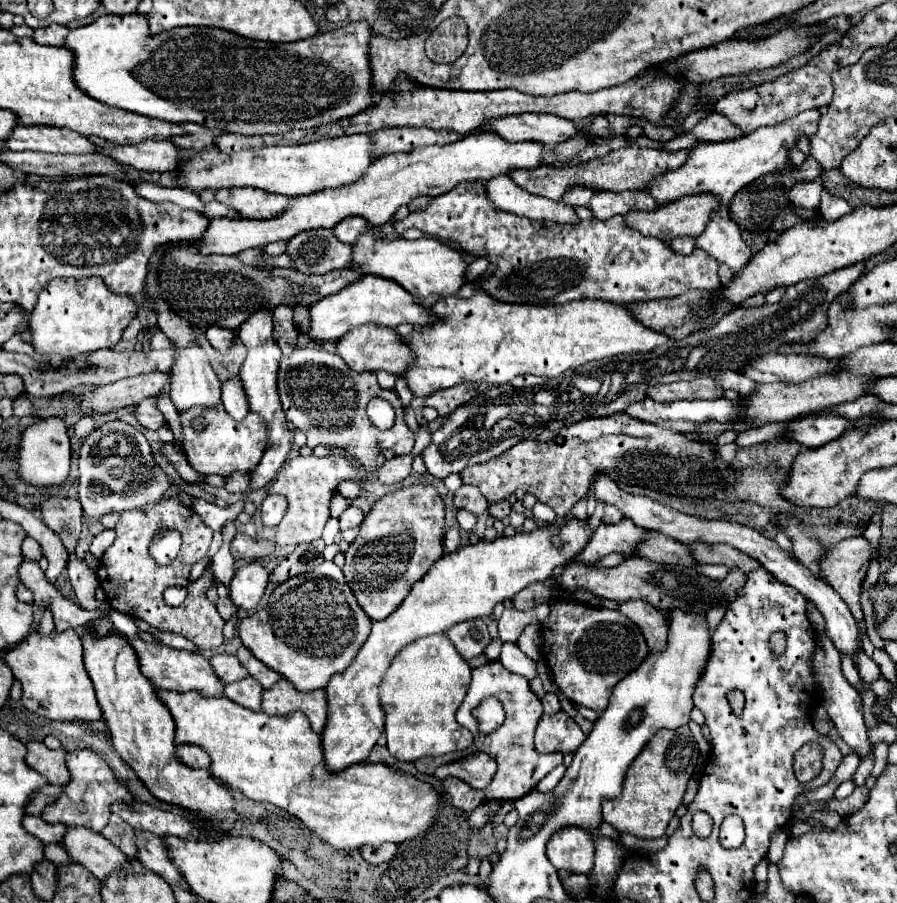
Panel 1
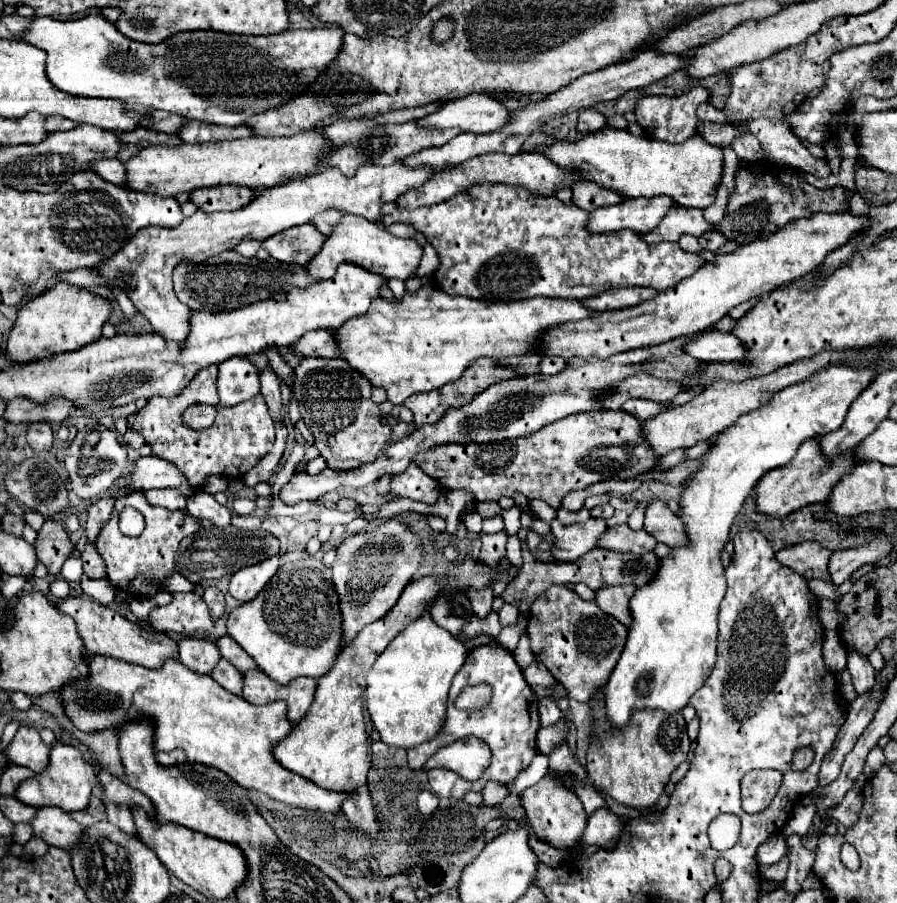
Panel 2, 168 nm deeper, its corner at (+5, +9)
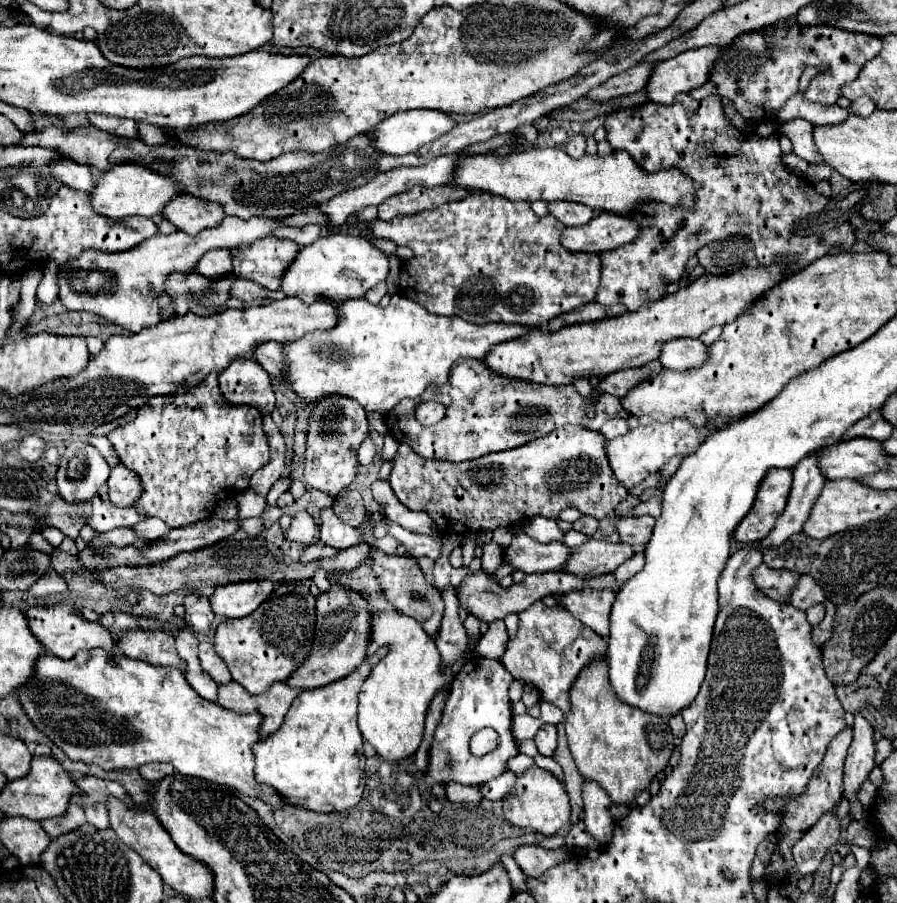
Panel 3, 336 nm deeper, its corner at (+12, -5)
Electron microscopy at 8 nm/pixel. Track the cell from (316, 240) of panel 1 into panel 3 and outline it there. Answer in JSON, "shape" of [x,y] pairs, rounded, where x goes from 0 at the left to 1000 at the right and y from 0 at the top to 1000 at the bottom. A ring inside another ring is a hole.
{"shape":[[[294,262],[283,269],[259,276],[261,305],[285,311],[288,316],[308,322],[312,318],[312,302],[326,289],[332,274],[321,265]]]}

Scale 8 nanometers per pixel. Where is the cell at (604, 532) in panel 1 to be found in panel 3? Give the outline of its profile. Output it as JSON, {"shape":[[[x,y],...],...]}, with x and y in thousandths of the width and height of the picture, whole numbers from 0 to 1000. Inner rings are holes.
{"shape":[[[573,590],[571,601],[562,606],[560,619],[573,630],[586,637],[624,632],[633,621],[635,606],[629,601],[600,601],[586,590]]]}

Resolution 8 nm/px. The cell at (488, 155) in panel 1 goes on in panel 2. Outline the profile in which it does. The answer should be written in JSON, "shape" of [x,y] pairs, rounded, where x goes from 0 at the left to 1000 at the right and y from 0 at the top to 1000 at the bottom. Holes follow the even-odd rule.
{"shape":[[[440,178],[436,185],[409,181],[400,185],[394,196],[385,196],[373,185],[362,185],[347,196],[322,200],[307,209],[289,212],[289,218],[284,218],[280,227],[273,227],[266,234],[229,236],[222,231],[213,240],[206,240],[193,254],[182,251],[155,254],[155,258],[151,258],[151,262],[146,262],[144,269],[124,287],[124,293],[108,293],[106,300],[119,307],[122,316],[128,316],[133,322],[142,324],[142,329],[148,333],[155,347],[159,347],[166,353],[173,369],[177,369],[184,378],[195,378],[197,382],[204,382],[204,378],[213,367],[211,355],[215,344],[208,338],[204,338],[193,324],[191,302],[200,289],[204,287],[229,289],[235,282],[262,276],[273,265],[295,267],[307,258],[313,258],[329,249],[340,249],[351,238],[362,236],[367,231],[396,236],[407,243],[420,245],[420,240],[425,238],[425,229],[429,225],[445,220],[449,214],[458,209],[467,209],[474,200],[478,200],[487,192],[489,189],[478,187],[476,183],[456,185],[449,183],[449,178]]]}

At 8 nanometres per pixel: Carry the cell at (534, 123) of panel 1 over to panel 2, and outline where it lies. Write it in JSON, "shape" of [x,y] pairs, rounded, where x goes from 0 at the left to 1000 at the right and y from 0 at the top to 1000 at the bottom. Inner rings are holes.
{"shape":[[[525,103],[496,114],[480,130],[467,132],[467,138],[480,141],[512,141],[525,147],[552,147],[570,132],[570,121],[541,103]]]}

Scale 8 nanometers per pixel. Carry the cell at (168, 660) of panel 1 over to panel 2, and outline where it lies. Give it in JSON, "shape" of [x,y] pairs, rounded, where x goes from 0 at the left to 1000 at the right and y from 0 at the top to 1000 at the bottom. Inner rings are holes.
{"shape":[[[75,661],[68,668],[64,668],[64,674],[72,681],[81,683],[88,697],[88,703],[95,710],[97,721],[106,725],[128,728],[142,734],[153,734],[166,741],[177,741],[186,730],[200,730],[200,717],[193,705],[186,701],[166,701],[155,690],[148,690],[139,683],[135,683],[130,677],[122,674],[119,670],[113,670],[108,666],[90,663],[90,661]]]}

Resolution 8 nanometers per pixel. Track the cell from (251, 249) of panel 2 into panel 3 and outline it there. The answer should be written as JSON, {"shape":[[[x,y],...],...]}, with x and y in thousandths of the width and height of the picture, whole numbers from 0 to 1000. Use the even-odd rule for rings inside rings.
{"shape":[[[236,276],[236,278],[227,280],[221,287],[216,300],[227,305],[227,307],[232,307],[232,309],[245,309],[245,307],[259,302],[259,287],[256,287],[254,278]]]}

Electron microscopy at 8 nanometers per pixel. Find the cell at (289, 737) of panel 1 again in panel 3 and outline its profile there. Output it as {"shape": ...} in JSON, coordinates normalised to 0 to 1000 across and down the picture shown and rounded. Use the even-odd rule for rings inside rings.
{"shape":[[[103,719],[103,721],[89,721],[85,723],[80,730],[69,732],[62,730],[56,721],[47,721],[38,734],[38,743],[36,750],[29,754],[29,759],[22,759],[16,770],[20,772],[27,790],[31,792],[31,796],[40,803],[40,807],[45,812],[49,812],[58,823],[62,823],[80,843],[94,843],[94,845],[107,845],[111,847],[116,854],[132,854],[132,852],[154,852],[161,845],[169,845],[169,843],[178,843],[178,845],[190,845],[201,858],[207,860],[223,860],[243,869],[256,869],[261,874],[265,874],[268,878],[274,878],[279,883],[292,885],[301,891],[312,891],[317,894],[317,887],[312,885],[312,880],[308,880],[308,876],[303,876],[299,869],[288,869],[283,863],[283,847],[281,847],[281,823],[290,821],[288,814],[288,805],[290,805],[290,792],[288,790],[263,790],[263,787],[254,787],[247,785],[245,781],[223,774],[219,770],[219,765],[214,765],[214,761],[210,761],[210,754],[205,752],[205,745],[196,739],[178,739],[178,736],[169,736],[169,734],[161,734],[158,730],[143,730],[138,725],[129,725],[129,723],[118,723],[116,719]]]}

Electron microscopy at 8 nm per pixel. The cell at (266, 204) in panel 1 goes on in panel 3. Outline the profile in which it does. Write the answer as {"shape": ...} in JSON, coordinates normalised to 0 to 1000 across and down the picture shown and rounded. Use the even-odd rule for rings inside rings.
{"shape":[[[194,216],[183,229],[181,240],[196,249],[196,254],[221,260],[232,251],[241,251],[250,240],[250,234],[245,225],[219,220],[214,216]]]}

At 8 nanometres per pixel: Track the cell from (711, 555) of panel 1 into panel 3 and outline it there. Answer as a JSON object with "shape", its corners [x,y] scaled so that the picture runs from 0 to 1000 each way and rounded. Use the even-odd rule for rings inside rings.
{"shape":[[[700,570],[687,577],[691,601],[700,601],[705,606],[718,606],[727,592],[727,584],[729,584],[729,573],[725,570],[713,570],[713,573]]]}

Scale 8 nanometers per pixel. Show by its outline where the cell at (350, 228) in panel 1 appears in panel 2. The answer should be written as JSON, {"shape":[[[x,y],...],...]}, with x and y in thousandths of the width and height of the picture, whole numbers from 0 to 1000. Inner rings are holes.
{"shape":[[[367,234],[367,236],[358,236],[351,245],[347,245],[349,249],[353,249],[358,256],[360,256],[360,260],[367,260],[376,249],[378,249],[378,243],[380,243],[382,238],[378,236],[378,234]]]}

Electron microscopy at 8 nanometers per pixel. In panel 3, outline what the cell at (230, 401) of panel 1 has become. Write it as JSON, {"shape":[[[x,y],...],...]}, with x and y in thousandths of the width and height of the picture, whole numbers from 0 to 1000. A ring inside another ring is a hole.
{"shape":[[[263,395],[245,413],[245,433],[256,446],[274,446],[292,457],[303,457],[308,449],[301,415],[283,400]]]}

